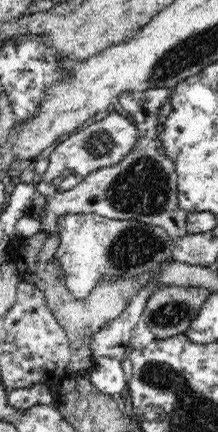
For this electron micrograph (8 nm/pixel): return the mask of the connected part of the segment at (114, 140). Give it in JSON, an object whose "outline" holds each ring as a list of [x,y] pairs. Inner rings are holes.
{"outline":[[[113,111],[104,119],[92,123],[87,128],[79,129],[67,139],[61,140],[53,148],[49,156],[49,165],[41,178],[45,182],[52,182],[54,178],[63,178],[63,172],[68,169],[75,171],[75,174],[87,176],[105,167],[117,165],[123,158],[133,150],[137,142],[138,132],[136,126],[128,119]]]}

